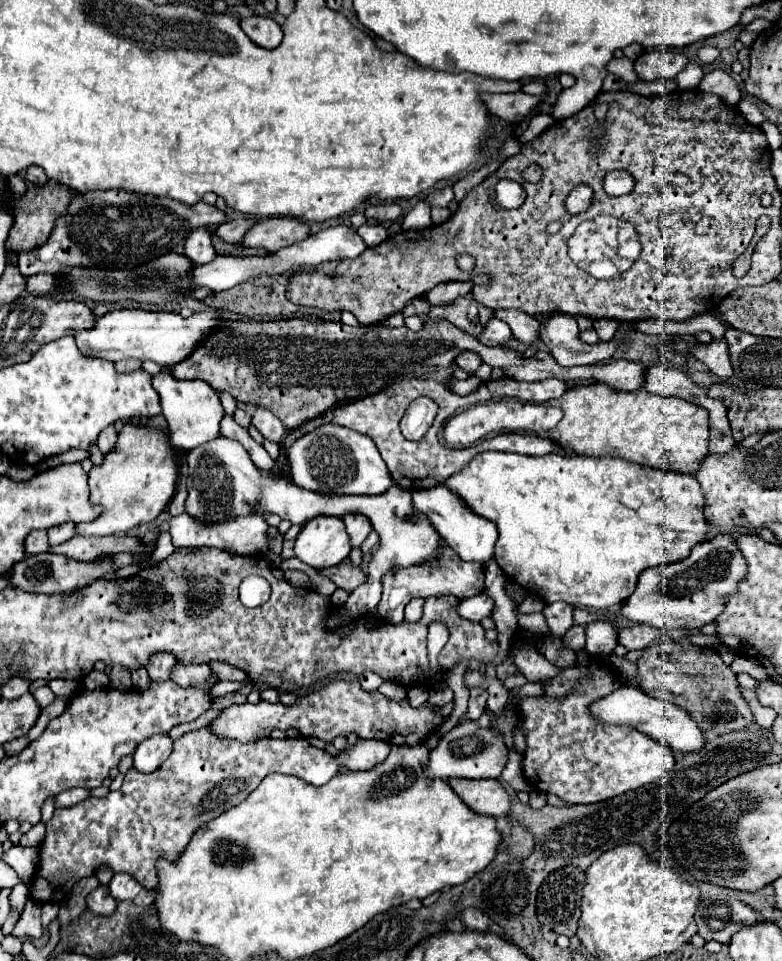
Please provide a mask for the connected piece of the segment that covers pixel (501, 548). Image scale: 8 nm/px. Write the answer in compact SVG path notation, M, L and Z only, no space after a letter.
M480 452L444 484L474 514L496 524L500 532L496 560L502 572L546 602L568 602L596 610L622 604L634 592L642 570L682 560L694 544L706 540L700 484L686 484L686 478L678 478L678 472L634 466L620 458L568 454L532 458L524 454Z

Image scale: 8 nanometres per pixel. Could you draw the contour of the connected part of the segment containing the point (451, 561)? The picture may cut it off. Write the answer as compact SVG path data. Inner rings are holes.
M444 544L444 552L440 556L440 568L402 568L396 572L390 572L384 576L382 580L382 598L378 602L378 614L390 622L390 624L398 624L404 620L404 608L406 604L420 596L420 598L430 598L430 596L444 596L444 594L452 594L456 598L470 598L476 596L484 590L484 568L480 568L480 564L468 564L464 560L460 560L460 556L456 556L456 552L452 552L446 544Z

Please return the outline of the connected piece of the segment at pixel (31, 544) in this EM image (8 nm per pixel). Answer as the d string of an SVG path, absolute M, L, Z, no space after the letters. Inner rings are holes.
M34 530L34 532L30 532L26 542L24 542L26 556L34 556L34 554L40 554L40 552L46 552L46 550L48 550L46 530Z

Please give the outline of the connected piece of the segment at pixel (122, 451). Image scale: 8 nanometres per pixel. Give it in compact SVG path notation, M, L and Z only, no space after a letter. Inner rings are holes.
M126 422L118 434L116 446L104 456L100 466L88 472L90 502L102 506L102 514L92 522L76 524L76 536L114 536L148 524L170 504L180 476L180 462L170 440L170 430L154 426L136 426Z

